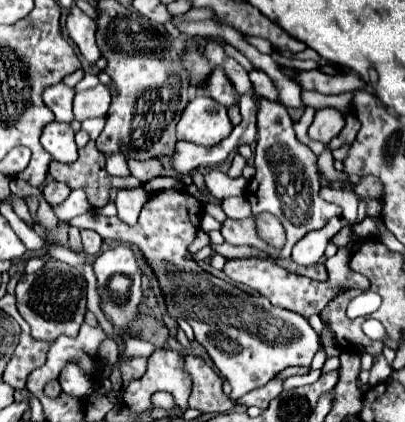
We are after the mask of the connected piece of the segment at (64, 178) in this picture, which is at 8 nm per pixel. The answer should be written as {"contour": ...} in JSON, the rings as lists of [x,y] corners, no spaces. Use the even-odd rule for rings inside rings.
{"contour":[[[89,140],[87,146],[79,148],[79,158],[73,164],[61,164],[53,160],[49,174],[57,182],[65,182],[69,188],[83,188],[93,208],[103,208],[109,202],[113,188],[137,188],[141,184],[133,176],[109,176],[105,170],[105,156],[97,150],[93,140]]]}

